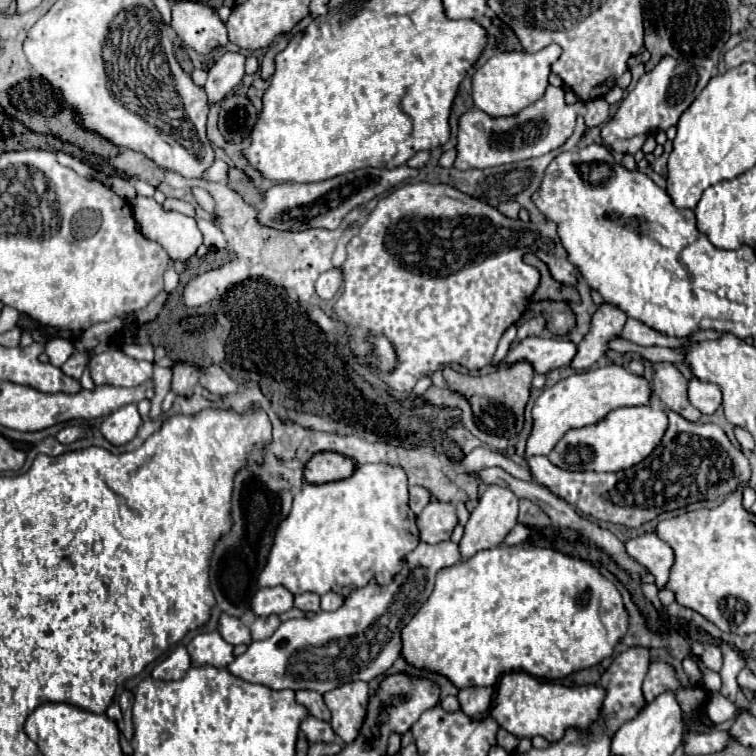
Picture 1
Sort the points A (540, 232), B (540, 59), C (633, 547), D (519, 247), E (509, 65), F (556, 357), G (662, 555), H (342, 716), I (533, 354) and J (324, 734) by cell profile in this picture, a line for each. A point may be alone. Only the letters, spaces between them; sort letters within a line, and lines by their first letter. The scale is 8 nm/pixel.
A D
B E
C G
F I
H
J

